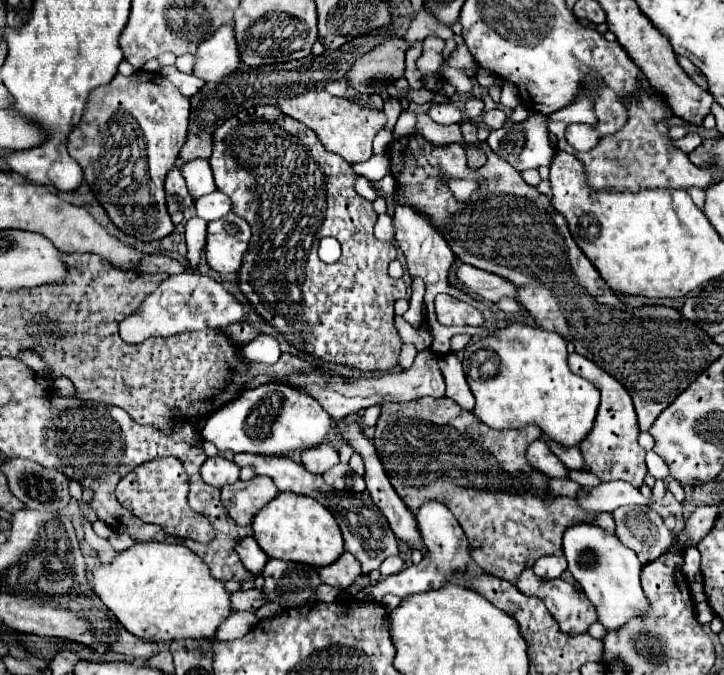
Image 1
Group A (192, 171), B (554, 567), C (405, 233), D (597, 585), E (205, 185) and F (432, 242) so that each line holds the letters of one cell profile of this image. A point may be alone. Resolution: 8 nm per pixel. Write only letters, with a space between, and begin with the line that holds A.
A E
B
C F
D

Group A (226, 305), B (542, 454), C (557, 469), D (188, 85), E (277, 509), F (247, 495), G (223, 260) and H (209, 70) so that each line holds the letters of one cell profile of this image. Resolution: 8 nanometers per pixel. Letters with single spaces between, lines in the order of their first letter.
A
B C
D
E
F
G
H

